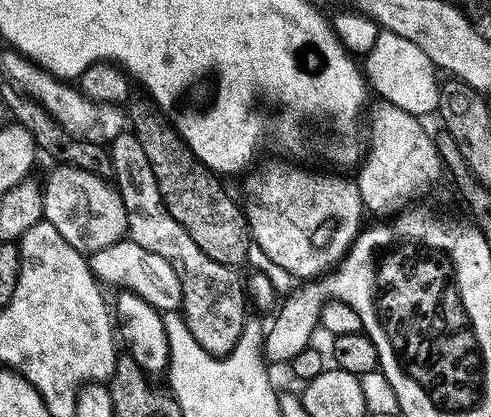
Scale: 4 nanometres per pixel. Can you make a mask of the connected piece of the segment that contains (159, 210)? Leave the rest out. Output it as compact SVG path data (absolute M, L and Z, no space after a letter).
M125 130L120 136L110 141L112 148L112 172L116 175L114 187L120 192L128 215L127 235L153 251L161 258L170 262L181 282L184 295L182 315L184 324L194 334L198 346L212 356L227 356L238 338L244 332L246 315L244 316L244 302L246 304L246 288L242 283L235 267L214 262L210 254L202 254L198 250L198 242L174 222L174 218L166 210L162 202L162 194L156 185L154 170L138 142L135 132Z

